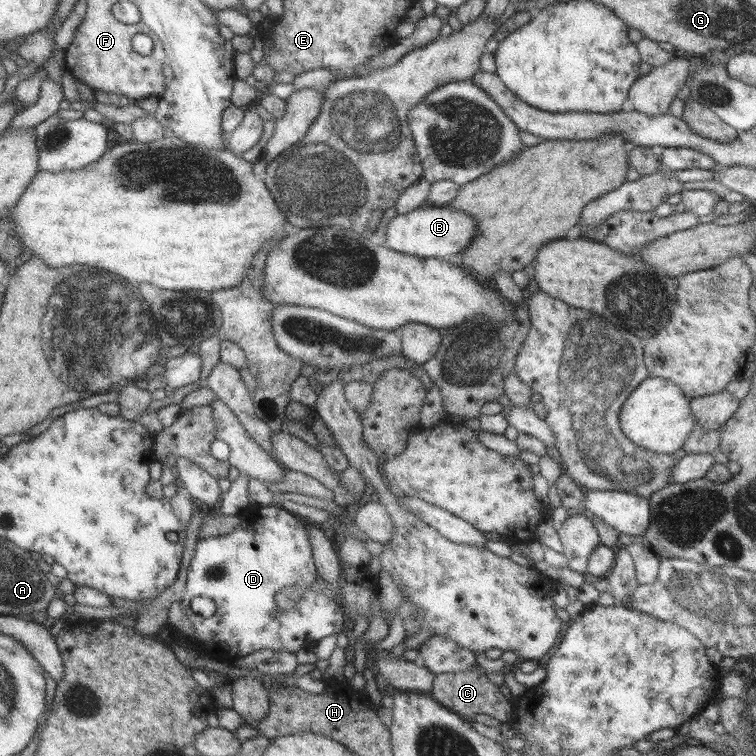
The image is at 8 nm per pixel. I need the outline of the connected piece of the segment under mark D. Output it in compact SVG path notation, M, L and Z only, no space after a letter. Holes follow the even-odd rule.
M251 504L246 511L240 513L240 518L239 525L229 534L207 536L197 541L195 552L187 567L185 593L178 602L181 604L183 614L193 625L195 638L203 642L213 640L217 644L227 644L229 648L235 648L233 659L237 659L263 648L289 653L296 653L298 650L312 651L321 638L341 632L347 623L342 609L335 600L321 591L305 589L305 593L301 593L297 603L289 610L279 611L275 605L274 596L281 588L293 584L309 588L309 584L315 580L315 576L318 576L305 527L307 520L275 504L267 506ZM195 596L204 596L213 600L215 604L213 615L204 618L189 609L189 602Z

